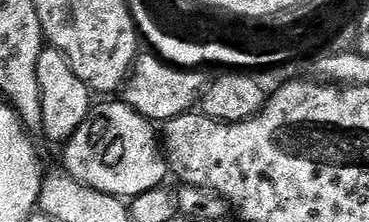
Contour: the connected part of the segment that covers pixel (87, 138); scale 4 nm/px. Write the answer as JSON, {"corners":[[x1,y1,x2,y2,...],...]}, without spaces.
{"corners":[[123,101,97,102,62,150,63,170,78,182,107,195,135,197,161,186,165,182,163,179,170,175,157,128]]}

